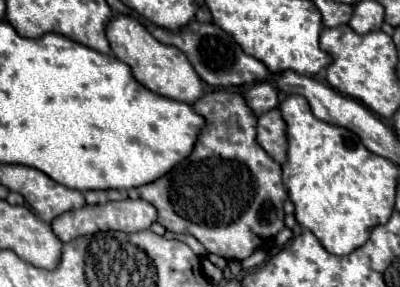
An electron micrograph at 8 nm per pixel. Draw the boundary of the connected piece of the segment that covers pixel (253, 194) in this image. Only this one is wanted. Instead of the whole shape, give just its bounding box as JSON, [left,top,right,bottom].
[136,90,286,260]

